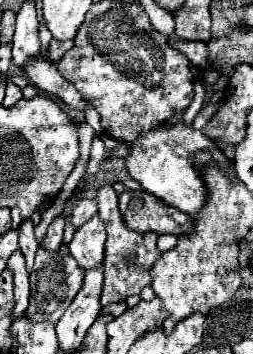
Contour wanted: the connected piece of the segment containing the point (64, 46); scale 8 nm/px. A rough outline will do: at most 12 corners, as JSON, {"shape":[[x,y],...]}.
{"shape":[[72,40],[48,46],[48,62],[58,64],[72,48]]}

